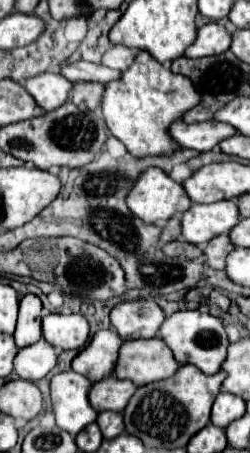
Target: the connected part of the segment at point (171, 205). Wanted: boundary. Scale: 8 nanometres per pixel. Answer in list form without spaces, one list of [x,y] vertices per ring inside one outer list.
[[[149,168],[139,176],[135,188],[127,196],[129,210],[147,224],[169,220],[175,212],[183,214],[191,208],[185,188],[161,168]]]

